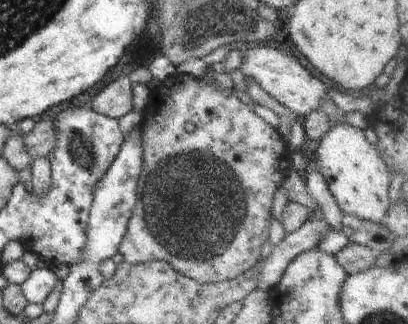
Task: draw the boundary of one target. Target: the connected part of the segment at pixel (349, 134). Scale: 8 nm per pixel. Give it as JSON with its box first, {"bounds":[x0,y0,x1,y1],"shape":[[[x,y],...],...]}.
{"bounds":[312,122,391,223],"shape":[[[345,122],[334,124],[320,139],[314,161],[312,168],[318,170],[326,180],[328,190],[342,214],[373,223],[384,222],[391,206],[388,191],[391,178],[377,147],[366,139],[362,129]]]}

